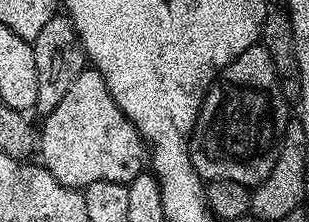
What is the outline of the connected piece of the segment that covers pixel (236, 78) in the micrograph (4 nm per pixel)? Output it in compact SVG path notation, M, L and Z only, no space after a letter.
M263 44L251 45L238 59L229 63L222 74L223 80L240 89L208 90L196 125L188 138L187 160L196 168L196 173L205 182L230 179L249 187L261 185L274 171L276 156L280 154L280 138L290 120L289 102L284 100L280 87L268 89L277 84L276 68Z

